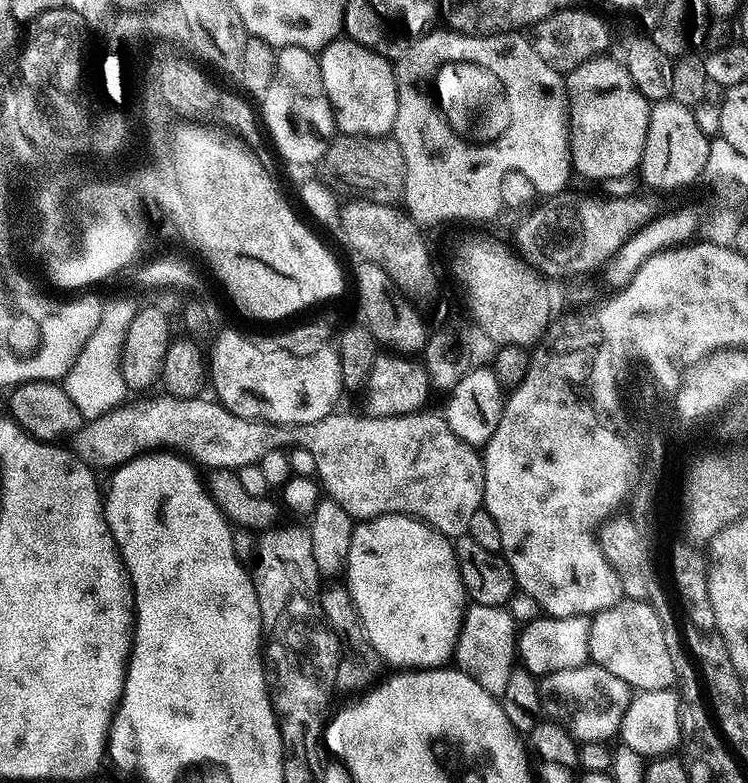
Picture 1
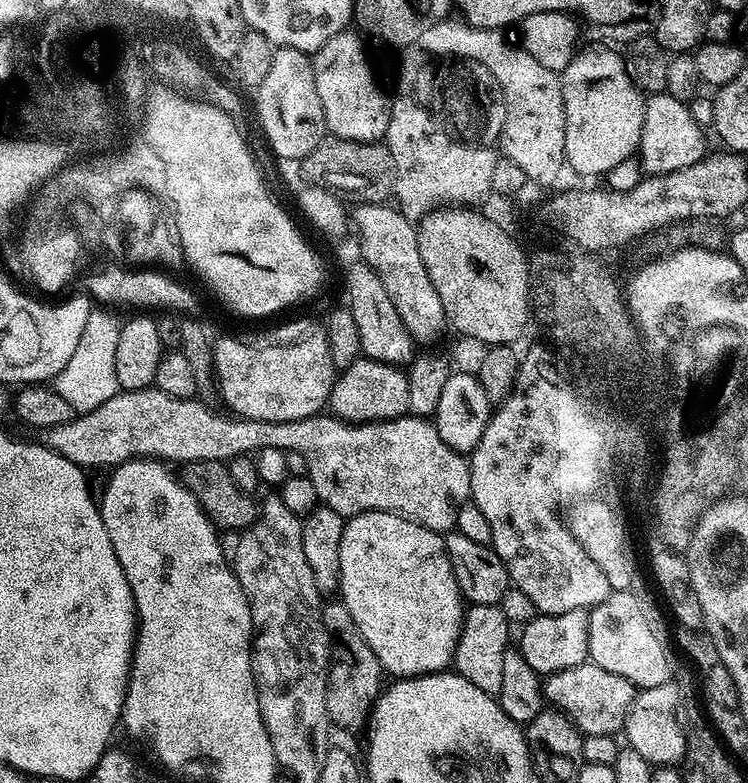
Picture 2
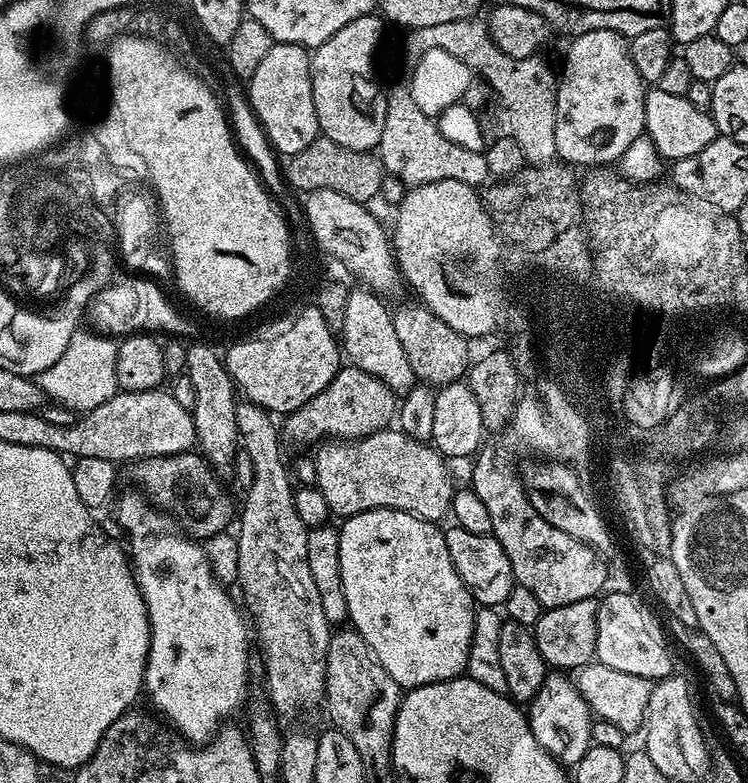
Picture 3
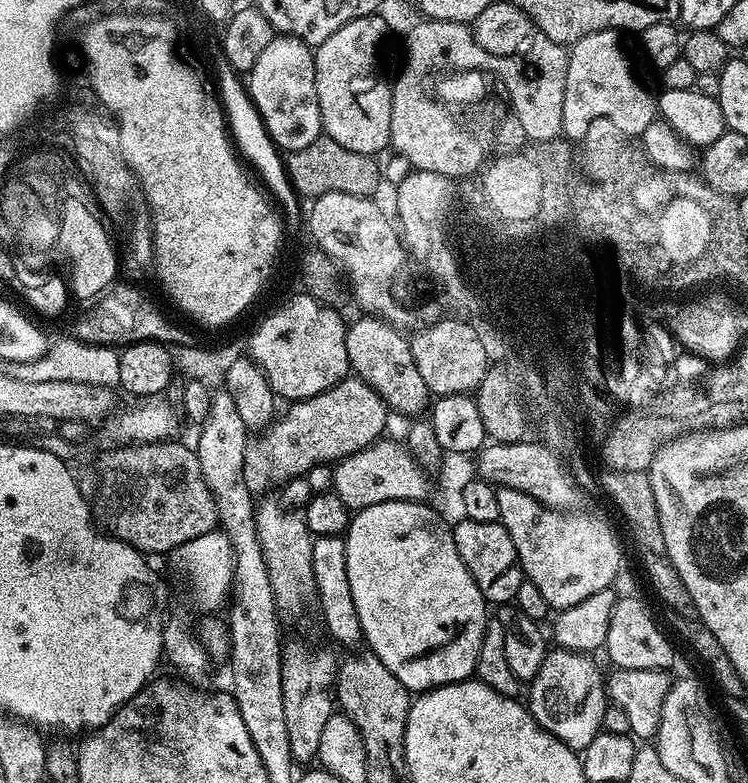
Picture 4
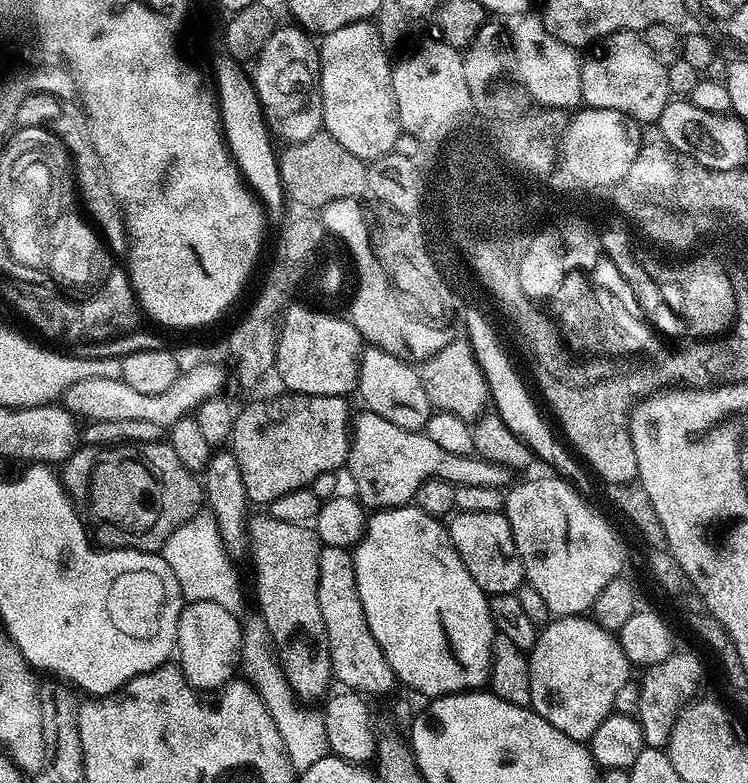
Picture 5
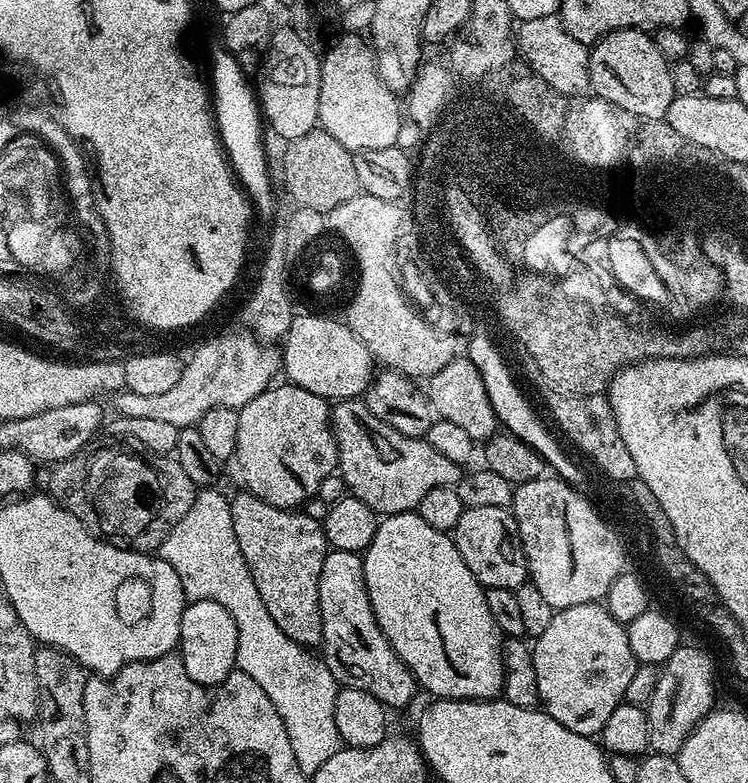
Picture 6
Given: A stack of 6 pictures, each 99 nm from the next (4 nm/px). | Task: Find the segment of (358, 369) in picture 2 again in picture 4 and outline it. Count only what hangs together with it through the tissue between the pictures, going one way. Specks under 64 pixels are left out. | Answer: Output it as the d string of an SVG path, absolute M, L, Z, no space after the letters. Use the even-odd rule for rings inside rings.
M349 374L339 380L332 388L322 394L305 400L297 400L287 405L288 409L279 418L259 434L253 435L245 446L245 480L254 494L268 492L271 488L280 490L291 480L307 477L308 472L319 464L332 464L353 456L356 452L375 444L385 435L384 427L388 424L390 410L380 401L380 396L365 380L355 374Z

